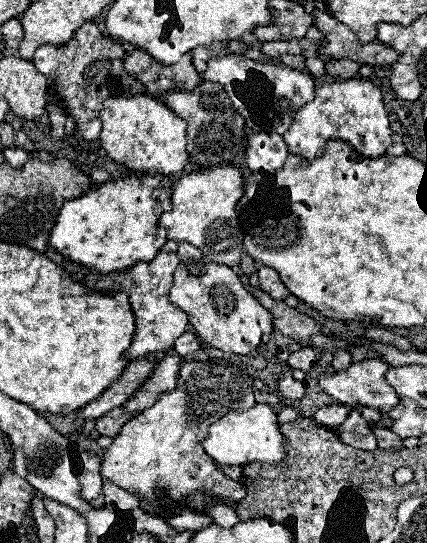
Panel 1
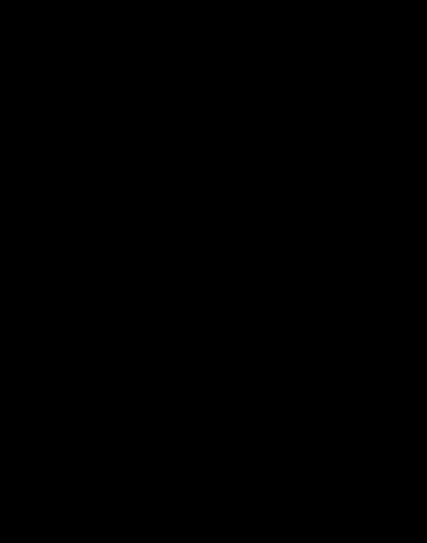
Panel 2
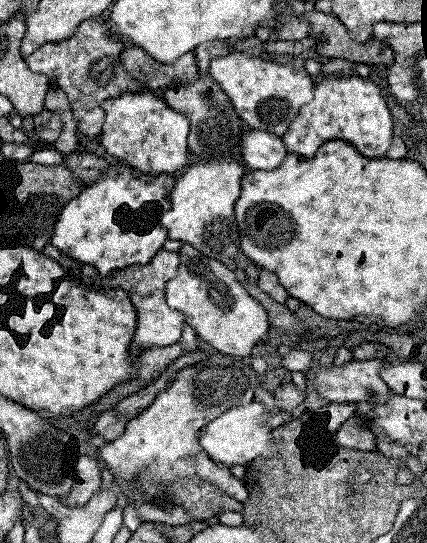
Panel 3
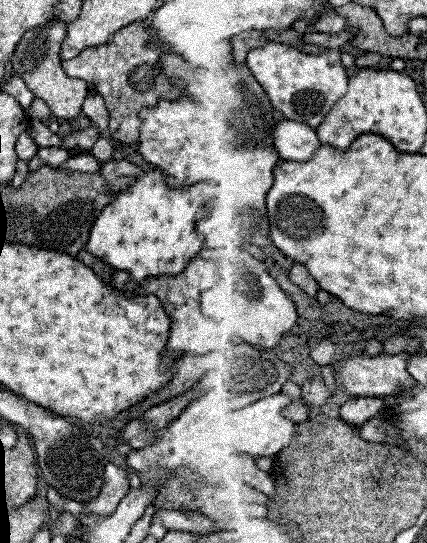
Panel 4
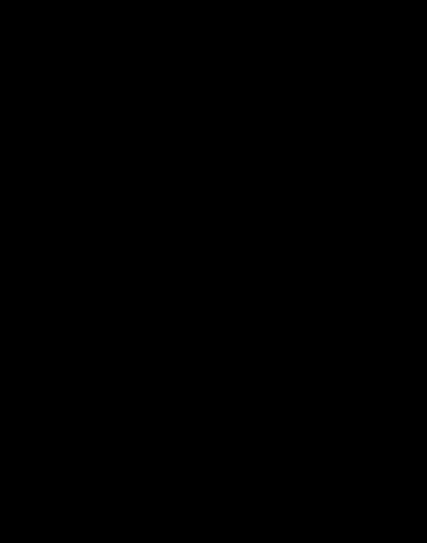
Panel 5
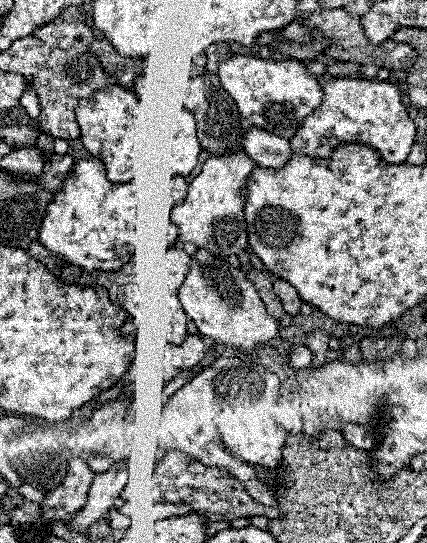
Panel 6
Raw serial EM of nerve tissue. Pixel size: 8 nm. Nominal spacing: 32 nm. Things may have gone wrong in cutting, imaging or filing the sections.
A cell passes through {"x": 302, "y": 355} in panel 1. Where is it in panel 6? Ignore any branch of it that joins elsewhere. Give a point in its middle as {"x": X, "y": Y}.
{"x": 301, "y": 357}

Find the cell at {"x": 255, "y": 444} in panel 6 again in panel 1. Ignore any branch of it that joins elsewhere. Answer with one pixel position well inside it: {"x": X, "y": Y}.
{"x": 237, "y": 438}

